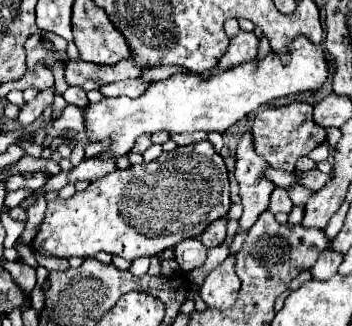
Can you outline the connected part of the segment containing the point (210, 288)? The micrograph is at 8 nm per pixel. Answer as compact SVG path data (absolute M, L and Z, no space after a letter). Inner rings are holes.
M235 254L227 256L221 266L211 270L199 290L209 308L227 310L235 304L239 292L239 278L235 274Z

